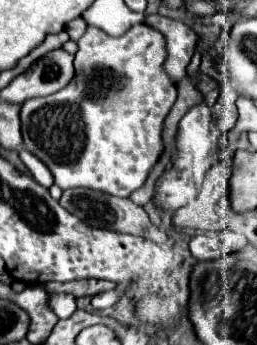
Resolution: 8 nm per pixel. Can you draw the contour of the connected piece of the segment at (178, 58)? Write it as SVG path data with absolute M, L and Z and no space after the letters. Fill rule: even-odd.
M146 16L146 24L160 30L166 38L166 48L168 48L168 58L164 64L164 70L170 74L170 78L174 82L180 82L186 74L186 66L190 64L190 58L194 54L194 46L196 46L196 32L180 22L180 20L172 20L166 16Z

